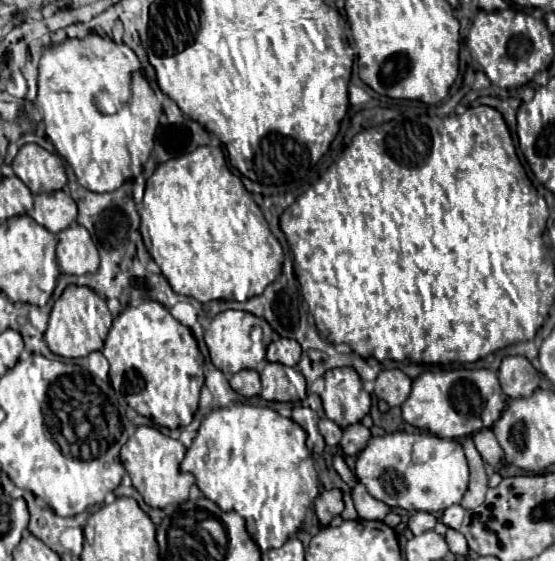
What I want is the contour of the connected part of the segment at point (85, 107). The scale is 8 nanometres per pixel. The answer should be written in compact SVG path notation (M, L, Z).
M97 33L85 39L67 39L47 47L39 61L39 95L45 133L57 153L73 167L77 181L95 193L111 193L125 181L142 172L143 163L153 151L153 139L161 117L161 105L143 77L142 66L134 51L124 43L113 43Z

